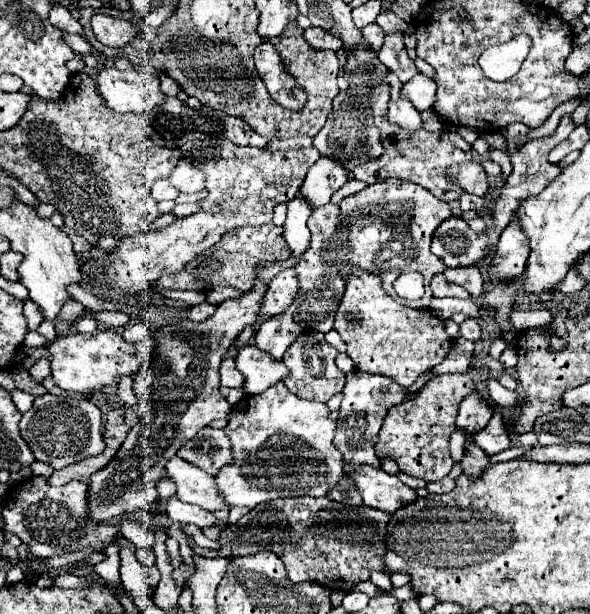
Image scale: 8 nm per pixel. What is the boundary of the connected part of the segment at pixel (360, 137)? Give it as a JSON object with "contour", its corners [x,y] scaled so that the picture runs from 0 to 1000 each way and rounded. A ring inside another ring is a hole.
{"contour":[[[608,129],[605,142],[592,142],[592,148],[575,148],[571,158],[564,161],[564,174],[561,174],[561,184],[554,187],[547,210],[531,226],[531,239],[547,256],[561,256],[575,262],[588,279],[598,279],[602,269],[639,259],[653,249],[646,223],[642,223],[642,210],[632,204],[632,181],[625,171],[625,155],[636,135],[639,129],[636,132]]]}

